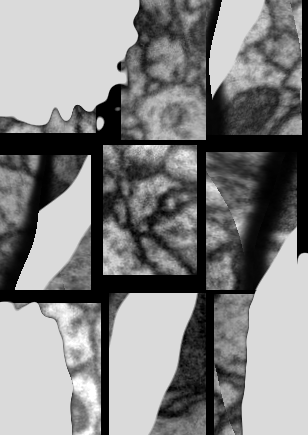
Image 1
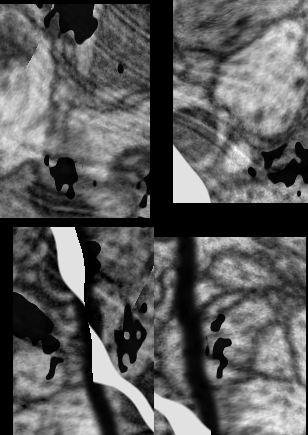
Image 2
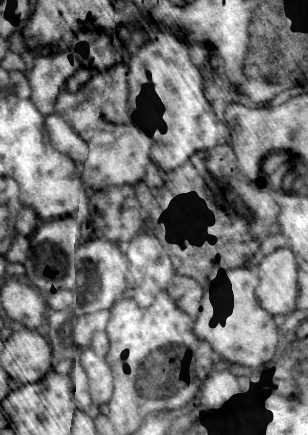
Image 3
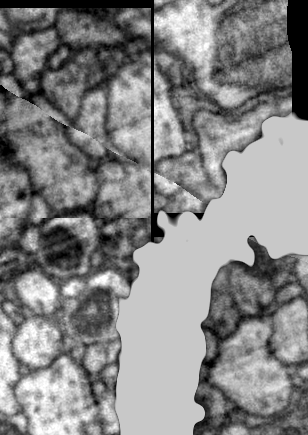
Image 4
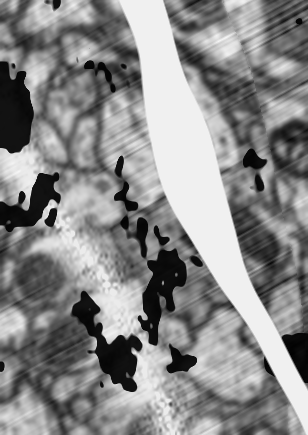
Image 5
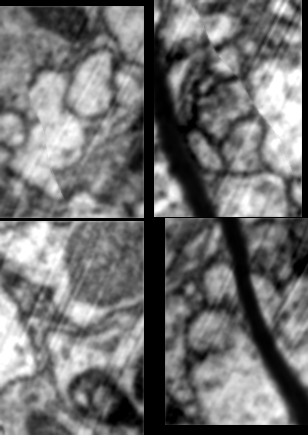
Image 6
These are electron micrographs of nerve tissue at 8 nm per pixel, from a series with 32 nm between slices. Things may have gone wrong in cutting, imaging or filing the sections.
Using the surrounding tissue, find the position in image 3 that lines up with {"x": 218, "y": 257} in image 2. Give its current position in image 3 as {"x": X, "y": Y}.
{"x": 77, "y": 31}

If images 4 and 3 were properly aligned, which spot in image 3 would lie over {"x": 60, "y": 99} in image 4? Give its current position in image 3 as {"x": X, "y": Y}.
{"x": 78, "y": 122}

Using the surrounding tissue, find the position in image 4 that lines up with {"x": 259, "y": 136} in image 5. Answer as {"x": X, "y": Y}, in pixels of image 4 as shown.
{"x": 204, "y": 121}

